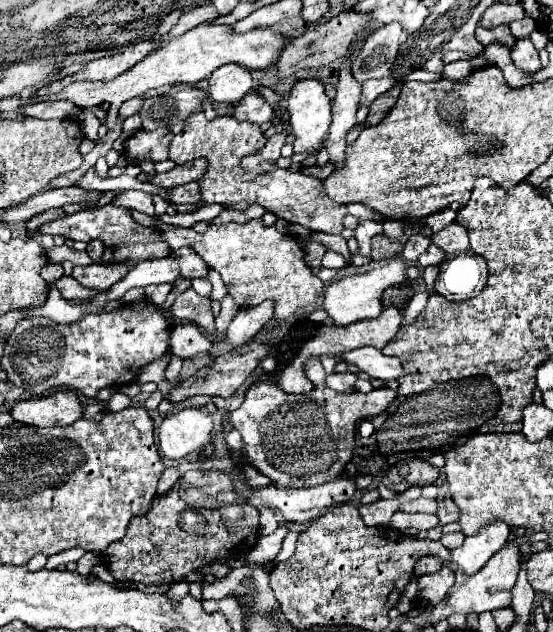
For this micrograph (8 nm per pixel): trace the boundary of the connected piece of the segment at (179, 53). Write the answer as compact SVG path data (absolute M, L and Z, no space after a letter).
M201 23L195 29L187 31L181 37L171 39L165 43L161 49L149 53L143 61L139 61L135 67L129 71L121 73L119 77L111 81L75 81L67 85L61 93L49 95L45 101L55 101L55 99L69 99L77 107L91 107L91 105L101 105L101 103L111 103L119 107L123 101L133 99L141 95L143 91L149 89L159 89L163 85L175 85L175 83L189 83L195 85L201 79L207 79L215 69L219 69L225 63L237 63L247 69L265 69L271 63L277 61L281 51L291 43L289 37L285 37L281 31L273 27L259 27L251 29L247 33L235 33L233 27L229 25L211 25L211 23Z

